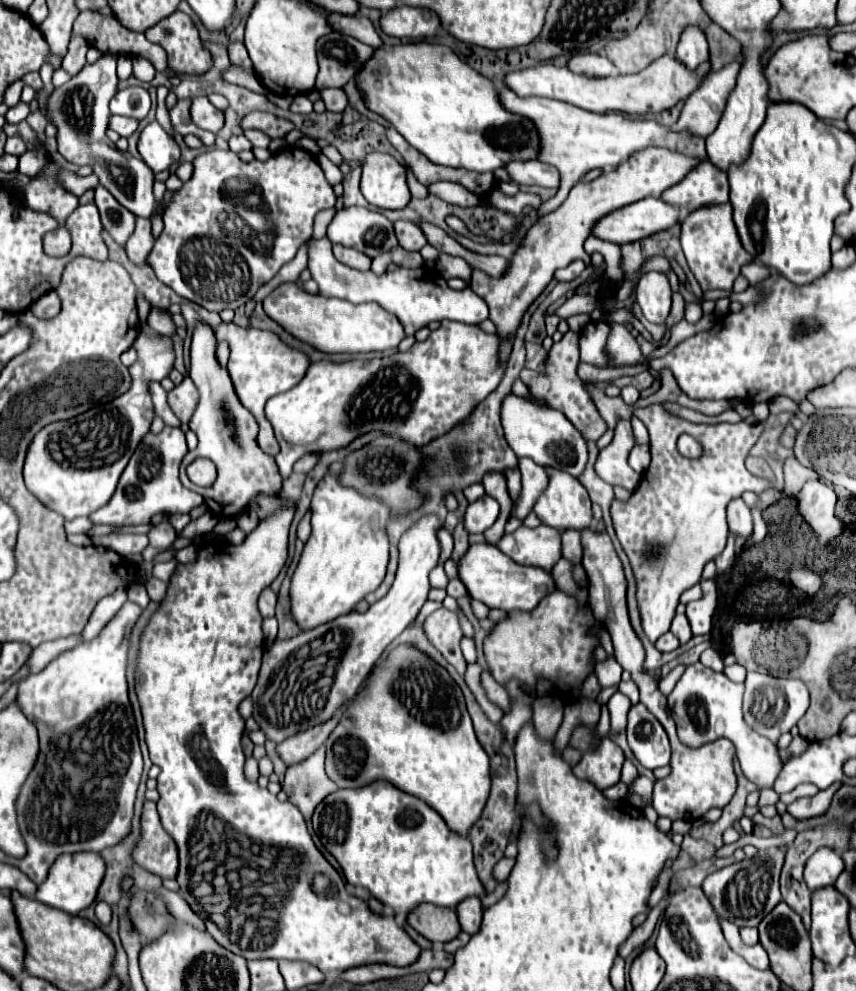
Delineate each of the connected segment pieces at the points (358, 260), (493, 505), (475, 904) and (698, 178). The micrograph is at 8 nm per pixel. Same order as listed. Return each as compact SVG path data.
M332 245L332 249L334 249L334 257L340 261L340 263L344 263L344 265L348 265L348 267L352 267L352 269L360 269L360 271L366 271L366 269L370 269L370 257L366 257L362 251L358 251L358 249L354 249L354 247L346 247L346 245Z
M484 495L468 505L464 527L468 529L468 533L484 533L498 519L498 511L500 511L498 501L490 495Z
M468 897L466 901L462 901L462 905L458 905L458 919L460 919L460 925L462 925L462 931L466 931L468 935L474 935L478 933L480 929L480 923L482 923L482 905L480 905L480 899L472 899Z
M701 162L680 183L662 193L662 199L670 205L678 205L684 211L694 211L707 205L728 201L728 177L710 163Z

